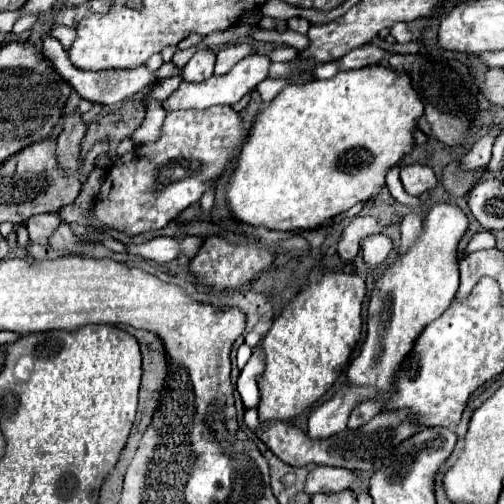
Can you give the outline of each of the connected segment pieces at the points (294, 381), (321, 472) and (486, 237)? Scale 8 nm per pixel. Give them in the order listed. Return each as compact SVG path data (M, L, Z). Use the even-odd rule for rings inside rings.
M326 270L318 282L302 288L282 314L274 320L268 334L262 338L260 348L264 356L264 372L258 378L260 388L260 420L290 420L310 408L340 376L350 360L350 354L360 338L362 330L362 300L366 296L366 284L358 274L346 274L338 270Z
M316 466L310 470L308 478L306 478L306 486L304 492L308 496L314 496L318 492L322 494L334 494L340 490L350 488L350 484L354 482L354 472L344 470L344 468L332 468L332 466Z
M480 232L480 234L476 234L476 236L470 240L466 252L476 252L478 250L484 250L484 248L492 248L492 246L494 246L492 234L490 234L490 232Z

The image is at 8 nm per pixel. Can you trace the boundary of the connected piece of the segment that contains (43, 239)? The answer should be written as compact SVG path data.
M36 214L26 222L26 228L30 232L30 240L36 244L48 244L50 234L58 226L58 214Z

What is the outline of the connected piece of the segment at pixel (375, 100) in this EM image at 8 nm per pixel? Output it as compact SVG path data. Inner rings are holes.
M366 66L360 70L348 70L348 72L338 72L330 80L310 80L306 84L288 84L264 110L260 110L254 118L254 124L250 128L248 140L242 144L242 150L236 158L236 166L230 174L230 180L226 184L226 206L232 214L232 218L240 224L248 226L264 226L268 230L280 230L280 232L292 232L292 230L312 230L328 222L330 218L342 214L344 210L352 208L360 200L370 200L372 196L378 194L378 190L384 186L384 176L386 170L402 160L406 152L412 148L412 130L416 128L416 120L422 116L422 102L418 96L414 96L414 90L410 88L410 80L406 76L398 76L392 68L382 68L382 66Z

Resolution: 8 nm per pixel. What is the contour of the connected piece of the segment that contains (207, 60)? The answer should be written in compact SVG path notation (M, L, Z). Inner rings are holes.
M200 48L196 54L190 58L190 62L184 66L182 76L186 82L202 82L208 80L214 74L214 60L216 52L210 48Z

